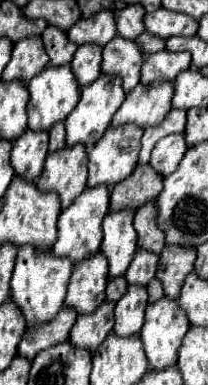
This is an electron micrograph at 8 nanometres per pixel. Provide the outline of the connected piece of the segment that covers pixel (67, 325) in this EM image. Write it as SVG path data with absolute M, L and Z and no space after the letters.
M63 307L63 311L45 327L39 329L27 329L21 343L19 343L19 355L33 361L37 353L43 349L49 349L53 345L65 343L69 339L69 333L75 323L75 313Z

